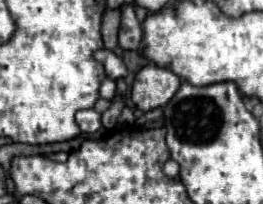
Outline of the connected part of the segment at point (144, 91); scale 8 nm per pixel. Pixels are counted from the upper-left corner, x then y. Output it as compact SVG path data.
M146 65L136 73L134 85L130 87L132 103L142 111L162 107L172 99L178 87L180 77L176 77L170 69L162 69L158 65Z

